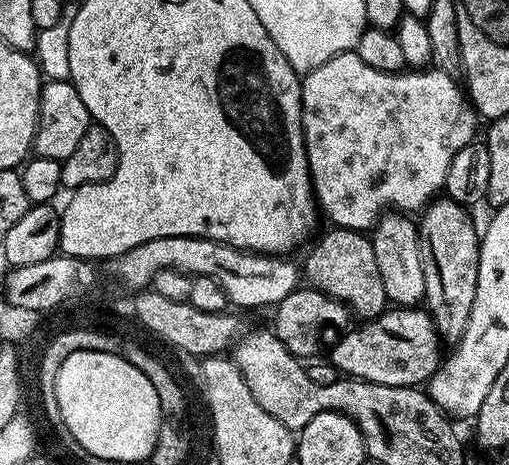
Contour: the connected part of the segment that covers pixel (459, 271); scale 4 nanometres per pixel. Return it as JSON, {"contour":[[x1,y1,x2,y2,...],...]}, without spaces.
{"contour":[[437,197,424,208,418,219,418,238,424,274,423,302,441,340,458,341,462,337,466,321,470,321,470,305,474,303,480,235,478,227,476,231,471,217,464,211,467,210,453,199]]}

